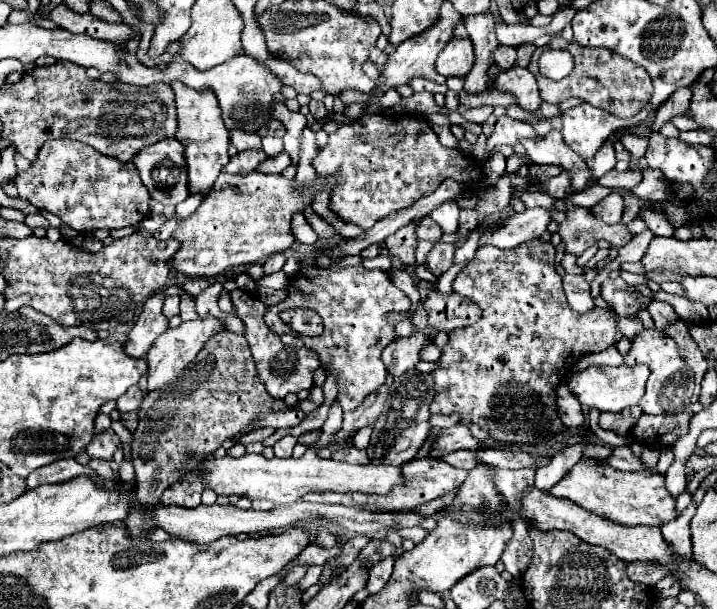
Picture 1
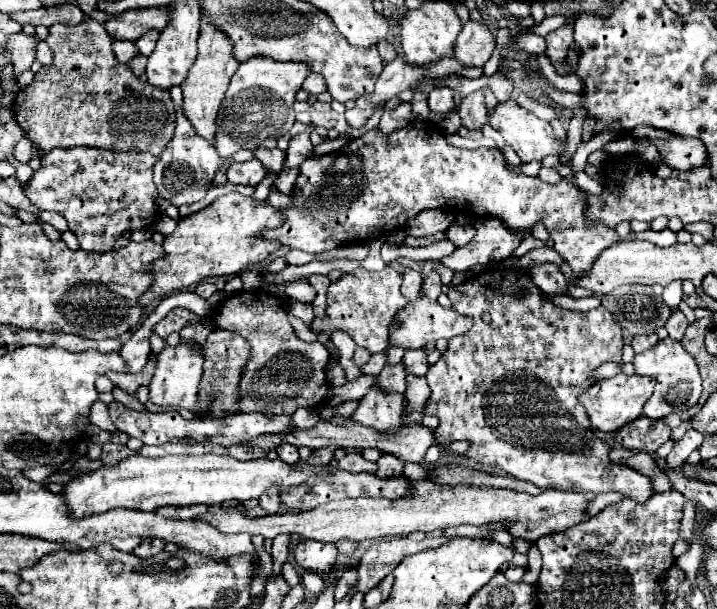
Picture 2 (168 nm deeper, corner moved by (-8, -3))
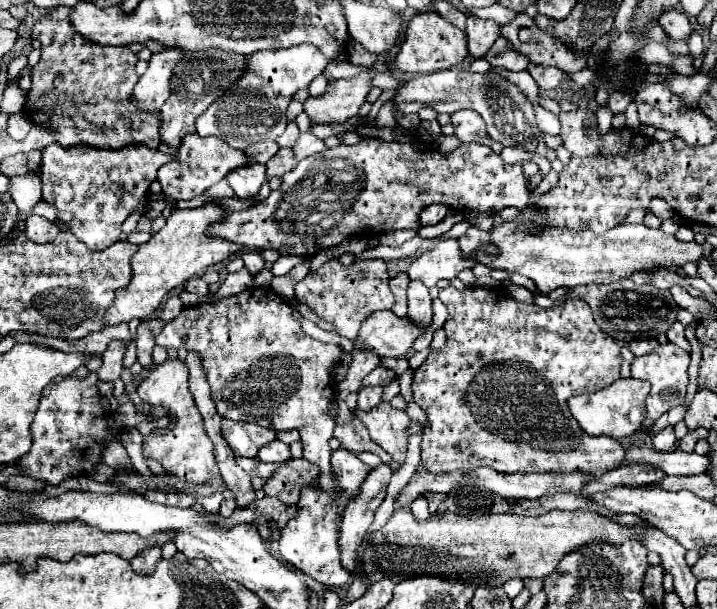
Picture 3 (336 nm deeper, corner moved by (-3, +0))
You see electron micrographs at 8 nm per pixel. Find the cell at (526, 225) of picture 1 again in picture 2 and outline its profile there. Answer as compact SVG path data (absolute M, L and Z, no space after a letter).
M484 216L474 222L476 236L470 244L456 248L450 256L440 262L452 272L468 272L476 266L488 266L494 262L508 260L518 248L522 236L508 230L498 218Z

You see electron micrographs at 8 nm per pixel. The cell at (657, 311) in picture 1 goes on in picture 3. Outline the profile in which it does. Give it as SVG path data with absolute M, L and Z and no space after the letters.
M675 321L675 325L671 325L671 329L667 331L667 339L669 339L671 343L675 343L675 345L679 345L681 349L685 349L685 351L689 351L689 349L691 349L691 345L689 345L689 341L685 339L685 335L683 335L683 331L685 331L685 327L683 327L683 323L681 323L681 321Z

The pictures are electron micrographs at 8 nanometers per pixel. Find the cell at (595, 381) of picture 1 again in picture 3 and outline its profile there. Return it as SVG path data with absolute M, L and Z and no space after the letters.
M621 377L615 383L611 383L609 387L603 387L595 393L571 397L571 401L567 401L567 405L571 409L571 415L579 421L579 425L585 433L621 439L621 437L627 437L627 435L641 429L641 423L645 421L645 397L647 397L647 393L649 393L647 381L639 381L633 377L627 377L627 379Z

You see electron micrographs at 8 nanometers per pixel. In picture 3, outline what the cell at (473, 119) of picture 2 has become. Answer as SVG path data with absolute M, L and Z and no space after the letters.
M463 109L463 111L453 113L451 125L455 127L455 135L463 143L483 143L483 145L491 147L496 153L500 153L503 149L501 143L489 139L487 129L485 129L485 121L473 109Z

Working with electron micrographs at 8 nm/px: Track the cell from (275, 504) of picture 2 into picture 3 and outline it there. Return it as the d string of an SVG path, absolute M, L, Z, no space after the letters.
M261 463L259 469L253 473L253 489L261 489L263 481L267 481L283 463Z

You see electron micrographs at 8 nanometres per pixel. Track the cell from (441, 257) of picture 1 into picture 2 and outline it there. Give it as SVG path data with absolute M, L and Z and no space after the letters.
M436 272L428 274L428 276L424 278L424 284L422 284L422 286L424 286L424 288L422 288L422 296L430 298L430 300L436 300L436 298L440 296L442 282L440 282L440 276L438 276Z

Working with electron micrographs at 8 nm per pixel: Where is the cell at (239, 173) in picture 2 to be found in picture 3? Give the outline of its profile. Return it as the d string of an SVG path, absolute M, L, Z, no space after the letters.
M253 163L253 165L247 165L243 169L235 169L225 179L229 181L231 189L235 191L235 195L239 199L253 197L265 179L265 165Z

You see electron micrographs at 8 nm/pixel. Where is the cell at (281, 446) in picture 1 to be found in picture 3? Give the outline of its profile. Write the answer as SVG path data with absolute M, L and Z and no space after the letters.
M271 441L271 443L263 445L263 449L259 451L257 457L261 461L265 461L265 463L281 463L281 461L291 459L291 451L289 451L287 443L283 443L283 441Z

